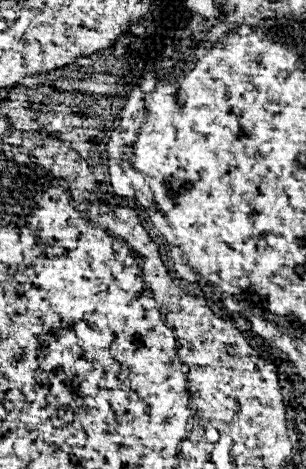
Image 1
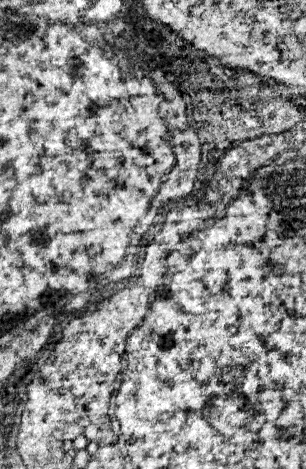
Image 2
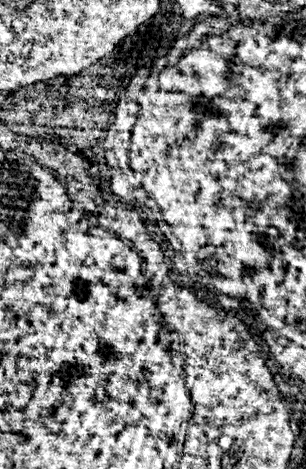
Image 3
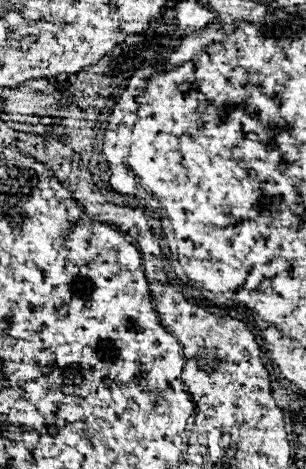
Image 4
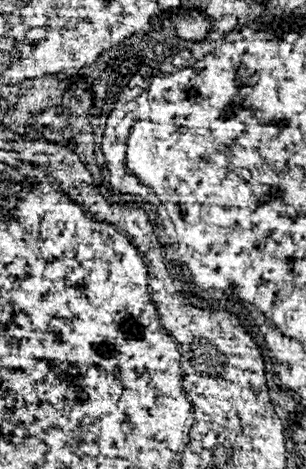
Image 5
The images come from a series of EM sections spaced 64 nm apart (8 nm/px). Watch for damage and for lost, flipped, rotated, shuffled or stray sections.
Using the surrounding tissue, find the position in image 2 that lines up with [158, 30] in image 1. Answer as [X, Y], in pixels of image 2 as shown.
[147, 30]

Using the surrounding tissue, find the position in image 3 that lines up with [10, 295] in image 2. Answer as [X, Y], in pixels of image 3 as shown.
[297, 300]

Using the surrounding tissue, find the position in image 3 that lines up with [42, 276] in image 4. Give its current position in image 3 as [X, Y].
[44, 276]

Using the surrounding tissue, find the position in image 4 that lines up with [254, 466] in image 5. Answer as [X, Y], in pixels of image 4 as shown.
[256, 463]

